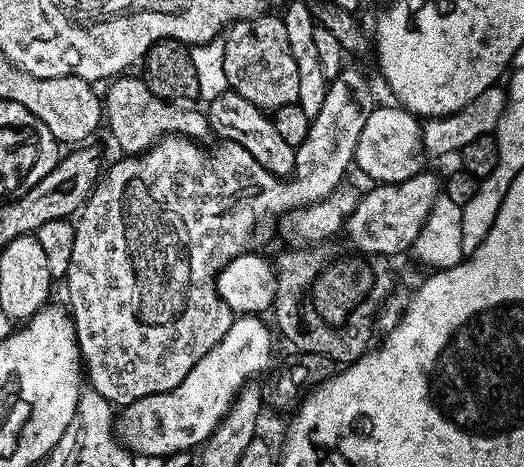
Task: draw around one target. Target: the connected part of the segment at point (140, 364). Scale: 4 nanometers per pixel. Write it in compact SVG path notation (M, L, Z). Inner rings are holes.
M344 67L336 78L327 82L327 88L325 102L322 103L321 110L318 111L316 117L312 118L312 126L306 139L301 145L295 146L296 171L290 179L275 177L270 170L262 167L262 163L258 163L258 159L254 159L254 155L250 155L250 151L246 151L246 147L242 147L238 143L221 140L216 143L220 145L214 146L207 153L201 142L183 136L165 136L144 153L137 156L121 156L121 161L114 162L109 169L107 166L106 172L97 181L96 188L92 190L92 194L84 203L84 208L80 210L74 221L76 234L74 235L74 255L70 255L70 267L66 278L66 284L68 284L66 305L70 310L72 321L76 325L80 360L83 361L83 368L86 370L87 384L113 406L123 407L146 395L168 392L178 387L186 379L186 375L190 374L195 364L226 335L234 314L230 306L216 292L216 276L232 257L249 252L251 245L248 244L251 243L252 236L256 233L256 224L259 221L273 220L272 222L275 222L285 213L312 205L330 195L334 190L341 188L343 181L340 180L347 175L348 168L350 170L353 168L356 160L358 135L362 135L362 127L366 127L366 119L370 119L372 112L377 109L378 101L372 94L371 83L364 78L364 73L360 69ZM204 213L208 213L208 217L212 217L212 213L216 213L216 217L212 217L212 221L204 221ZM176 221L180 221L180 229L188 229L188 233L184 233L184 237L176 237ZM204 229L208 229L208 237L216 237L216 257L212 257L212 265L204 265Z

